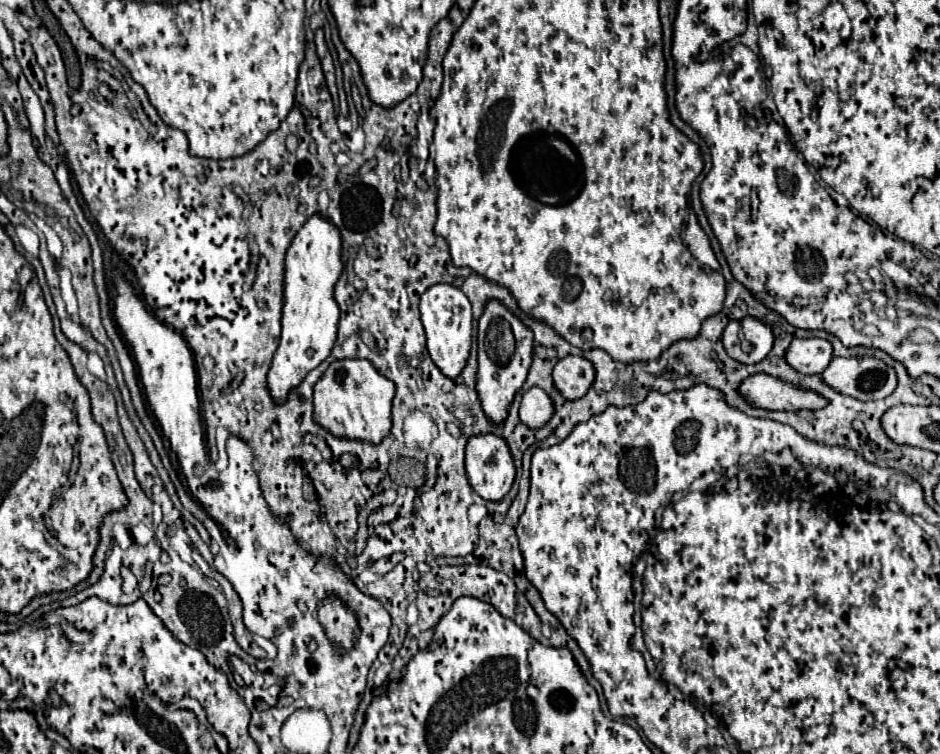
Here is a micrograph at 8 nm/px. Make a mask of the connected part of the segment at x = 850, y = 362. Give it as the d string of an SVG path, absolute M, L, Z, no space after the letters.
M833 357L823 379L839 393L859 401L885 399L897 387L897 371L875 357Z

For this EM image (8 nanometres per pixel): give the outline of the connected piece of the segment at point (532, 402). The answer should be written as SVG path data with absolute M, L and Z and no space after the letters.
M529 389L523 395L519 415L527 427L531 427L531 429L543 427L553 417L553 403L545 391Z

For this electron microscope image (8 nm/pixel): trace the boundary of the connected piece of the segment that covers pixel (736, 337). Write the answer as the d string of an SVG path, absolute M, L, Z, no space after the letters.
M749 315L739 321L729 321L723 333L725 351L735 361L745 365L763 361L773 349L773 341L773 329L767 323Z

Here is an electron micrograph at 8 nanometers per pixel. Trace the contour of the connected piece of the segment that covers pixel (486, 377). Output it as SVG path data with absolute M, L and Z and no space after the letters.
M489 301L485 313L479 319L477 331L477 383L475 391L481 401L481 409L491 423L503 423L507 407L511 405L515 393L523 387L527 371L533 359L533 333L499 301Z

